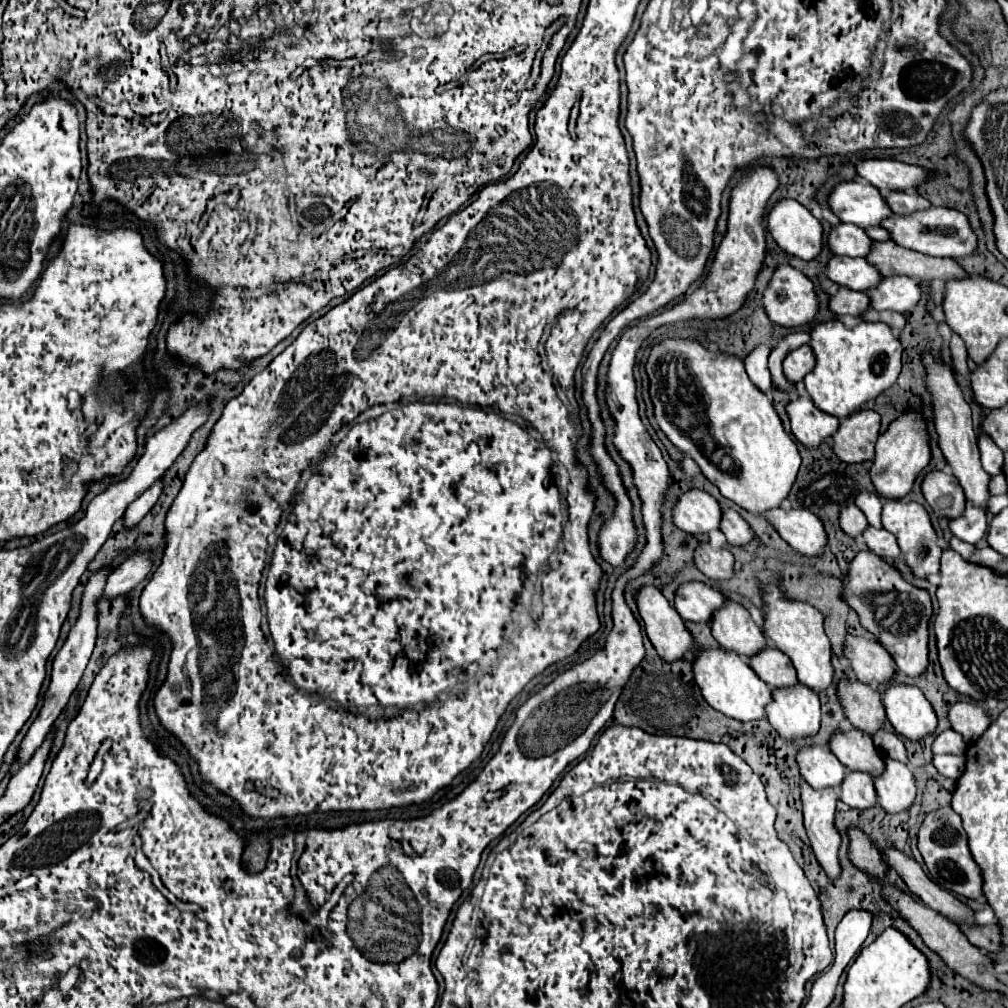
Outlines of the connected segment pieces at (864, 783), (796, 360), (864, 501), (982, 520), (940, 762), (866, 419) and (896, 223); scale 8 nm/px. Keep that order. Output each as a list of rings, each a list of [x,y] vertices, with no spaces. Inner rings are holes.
[[[845,771],[845,779],[839,785],[839,801],[843,801],[849,807],[857,809],[867,809],[873,803],[877,803],[877,795],[871,783],[869,773],[861,771]]]
[[[801,345],[797,349],[793,349],[785,361],[783,361],[783,373],[787,377],[787,381],[791,383],[799,383],[811,369],[813,369],[815,357],[809,345]]]
[[[861,491],[861,493],[855,497],[855,503],[857,503],[857,507],[865,513],[869,525],[873,525],[873,527],[877,527],[877,529],[883,527],[883,525],[881,525],[881,507],[883,507],[883,503],[881,503],[881,499],[879,499],[875,493],[871,493],[871,491]]]
[[[967,501],[963,515],[949,521],[949,529],[955,537],[967,543],[977,543],[987,533],[987,517],[985,511],[971,501]]]
[[[934,755],[932,764],[943,777],[959,779],[965,769],[965,755]]]
[[[859,409],[847,419],[841,419],[839,429],[831,435],[831,449],[845,463],[861,463],[873,459],[877,437],[879,415],[871,409]]]
[[[929,207],[929,209],[917,211],[917,213],[909,213],[905,217],[891,215],[885,221],[881,221],[881,227],[889,231],[891,241],[895,241],[897,245],[925,253],[925,255],[933,255],[933,257],[957,259],[957,257],[971,255],[971,251],[975,251],[975,247],[977,247],[977,237],[971,231],[967,217],[957,209]]]

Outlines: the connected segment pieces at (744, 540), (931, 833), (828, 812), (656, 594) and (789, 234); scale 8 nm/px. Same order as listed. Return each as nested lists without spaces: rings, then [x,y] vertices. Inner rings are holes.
[[[723,509],[719,529],[727,537],[729,545],[747,545],[753,539],[753,531],[747,521],[733,509]]]
[[[941,807],[925,817],[919,829],[919,839],[917,839],[917,849],[923,855],[923,861],[929,869],[929,877],[943,887],[949,893],[967,897],[967,899],[979,899],[981,897],[981,875],[979,869],[969,853],[967,847],[967,837],[961,825],[961,817],[951,809],[951,807]]]
[[[805,781],[799,785],[799,789],[801,789],[801,803],[803,803],[803,821],[815,857],[825,869],[825,873],[831,879],[835,879],[841,873],[841,865],[837,859],[841,835],[833,827],[837,791],[831,787],[813,789]]]
[[[643,585],[635,593],[635,603],[645,623],[645,633],[661,659],[675,661],[695,647],[683,619],[657,587]]]
[[[779,199],[767,215],[765,229],[775,243],[793,257],[811,261],[821,251],[823,227],[795,199]]]

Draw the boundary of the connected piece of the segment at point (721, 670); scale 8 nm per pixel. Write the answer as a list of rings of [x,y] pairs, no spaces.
[[[701,649],[693,661],[693,679],[699,685],[703,699],[723,715],[739,721],[757,721],[765,717],[765,705],[771,699],[771,689],[737,653],[725,649]]]

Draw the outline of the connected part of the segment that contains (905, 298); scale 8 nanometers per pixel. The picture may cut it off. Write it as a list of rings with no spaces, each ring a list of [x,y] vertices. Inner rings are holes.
[[[881,277],[881,281],[867,291],[869,305],[875,311],[897,311],[907,313],[919,303],[921,287],[911,277]]]

